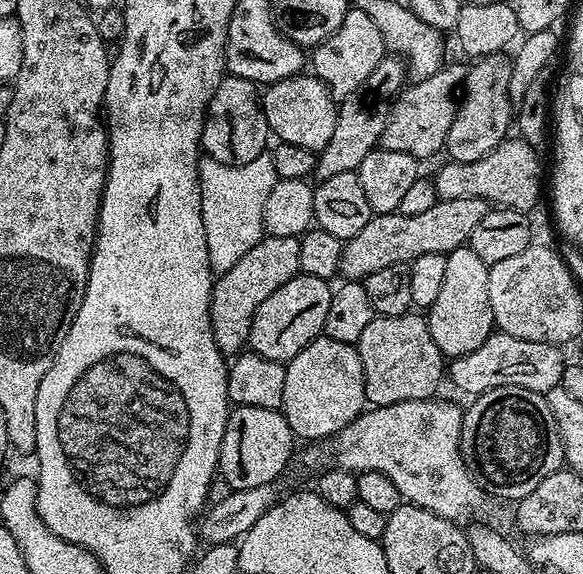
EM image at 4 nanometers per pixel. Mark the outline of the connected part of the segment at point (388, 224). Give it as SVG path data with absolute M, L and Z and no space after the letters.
M476 197L448 201L437 199L429 211L421 211L417 215L405 215L398 211L373 215L369 223L365 223L365 227L361 227L361 231L344 244L338 276L349 281L362 281L373 275L373 271L381 271L381 267L410 263L417 259L417 255L449 254L470 242L473 227L485 219L488 208L488 202Z

